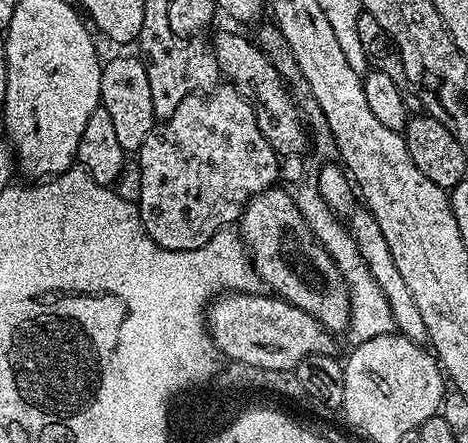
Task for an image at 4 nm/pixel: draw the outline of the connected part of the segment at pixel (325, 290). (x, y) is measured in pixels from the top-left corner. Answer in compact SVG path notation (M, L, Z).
M272 188L253 196L237 223L251 264L259 274L260 283L272 295L301 308L301 312L309 312L326 330L346 331L351 325L347 282L329 252L315 239L294 197L279 189Z

